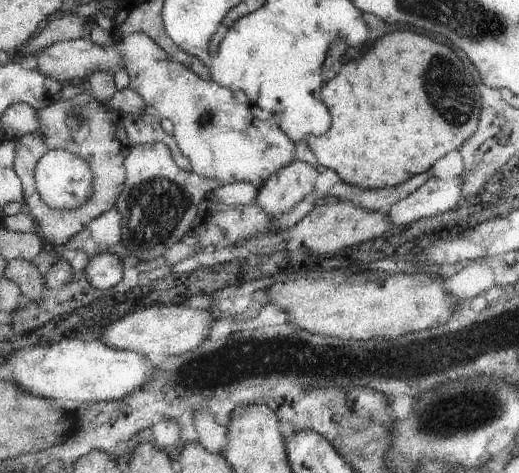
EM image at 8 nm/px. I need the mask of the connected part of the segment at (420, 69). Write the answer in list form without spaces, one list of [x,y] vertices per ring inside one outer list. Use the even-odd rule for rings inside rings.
[[[396,30],[396,32],[390,32],[390,34],[382,36],[382,38],[378,38],[374,42],[374,46],[366,54],[362,54],[356,60],[350,60],[350,62],[342,64],[338,76],[332,78],[328,84],[324,84],[322,98],[324,98],[326,108],[330,110],[332,128],[325,135],[319,137],[310,135],[305,141],[309,144],[310,150],[322,166],[337,172],[338,176],[345,183],[363,189],[379,189],[401,185],[414,175],[428,172],[440,157],[455,149],[458,150],[477,131],[477,126],[479,125],[480,94],[478,94],[478,88],[476,88],[472,76],[466,72],[466,66],[462,66],[460,58],[456,56],[456,52],[452,48],[448,48],[448,46],[444,46],[444,44],[440,44],[440,42],[424,36],[424,34],[412,32],[412,30]]]

